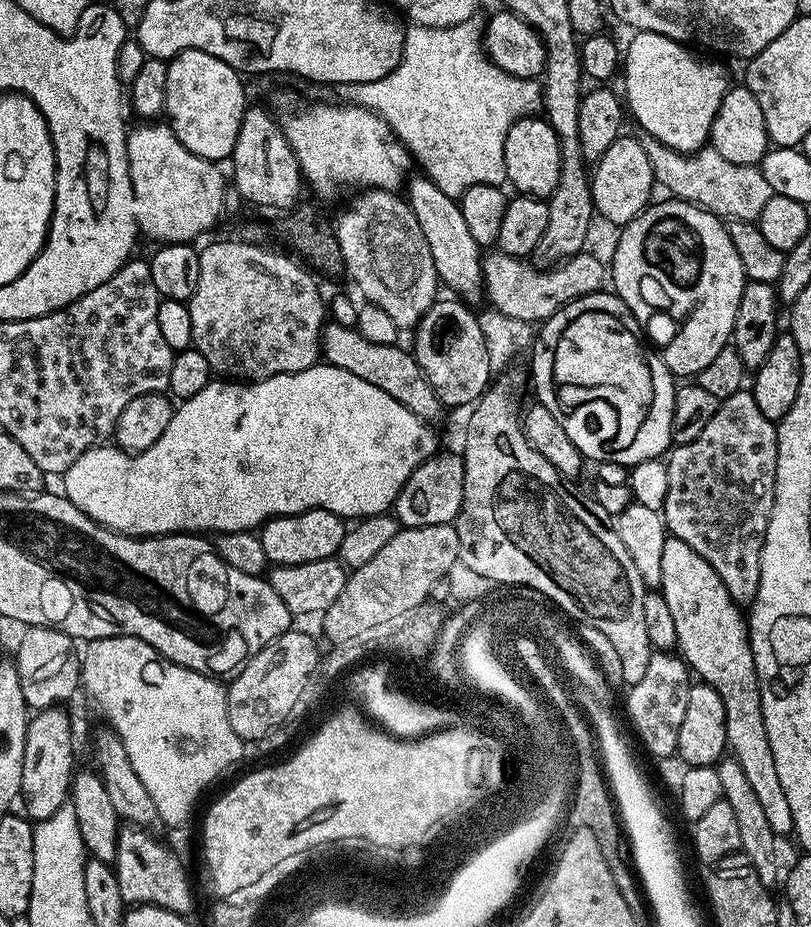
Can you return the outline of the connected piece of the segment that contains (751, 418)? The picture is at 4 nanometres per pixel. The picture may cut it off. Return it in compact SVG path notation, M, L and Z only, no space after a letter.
M742 390L730 398L721 400L720 409L716 411L714 418L710 418L710 422L703 428L702 434L698 434L698 438L694 438L694 442L675 445L671 449L666 463L668 473L670 474L670 487L666 490L666 502L664 503L662 513L665 529L671 535L678 537L682 542L686 542L686 546L698 550L698 554L702 554L702 558L706 558L706 562L710 562L710 566L714 566L714 574L718 574L718 578L722 578L722 583L726 586L726 590L730 590L730 598L734 598L737 604L741 606L751 605L752 599L756 597L756 591L758 590L762 546L764 545L766 530L768 529L770 514L772 513L774 498L776 497L776 467L778 466L778 434L776 433L776 424L770 418L766 418L766 414L762 414L762 410L758 410L758 402L754 402L751 391Z

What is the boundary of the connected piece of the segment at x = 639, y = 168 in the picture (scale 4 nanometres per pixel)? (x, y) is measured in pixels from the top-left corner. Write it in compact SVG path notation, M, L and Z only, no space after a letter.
M628 135L619 136L610 146L610 150L606 150L606 154L602 154L602 158L595 161L590 172L592 207L599 215L601 212L610 223L617 226L629 224L653 199L654 179L650 161L639 139L635 135L633 137Z

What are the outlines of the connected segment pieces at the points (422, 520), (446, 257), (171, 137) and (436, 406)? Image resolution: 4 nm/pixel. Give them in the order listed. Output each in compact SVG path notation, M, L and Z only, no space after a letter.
M437 451L426 462L422 462L410 474L402 486L394 505L394 516L403 527L438 526L452 524L462 506L464 489L464 458L459 451Z
M416 174L407 181L406 199L414 210L414 218L418 218L422 226L422 234L426 234L426 242L430 242L430 255L434 258L439 283L443 287L445 284L452 291L449 293L455 294L463 303L476 306L484 296L482 249L478 242L474 242L466 221L462 219L457 197L442 194L432 179Z
M144 122L139 126L128 134L137 229L160 244L192 244L224 216L225 173L223 176L213 161L186 150L167 123Z
M331 322L325 323L320 337L320 351L327 363L362 378L362 382L370 382L370 386L378 386L378 390L386 390L386 394L390 394L394 402L402 402L402 406L406 406L406 410L410 410L410 414L418 419L436 422L442 411L441 402L434 394L422 366L418 366L415 355L409 349L407 352L400 347L399 343L369 342L355 328L338 326Z

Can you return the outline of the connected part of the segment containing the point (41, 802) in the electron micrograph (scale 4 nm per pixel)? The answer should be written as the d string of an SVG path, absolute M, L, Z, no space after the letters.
M60 706L41 708L28 721L20 791L23 811L36 822L50 818L50 814L58 814L58 810L70 800L72 777L77 765L76 752L72 749L72 720L64 710Z

